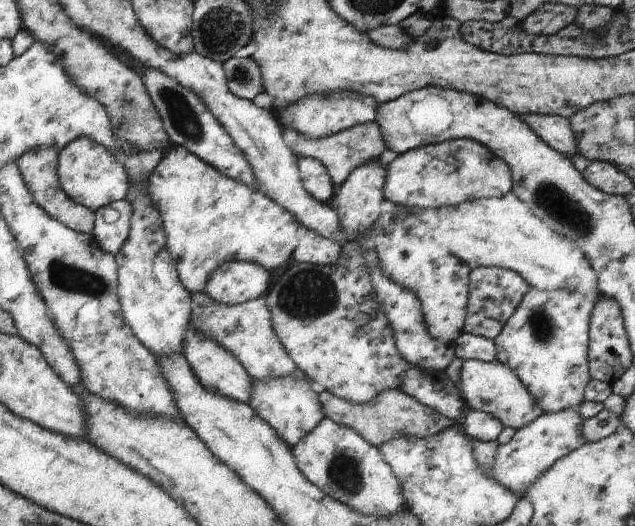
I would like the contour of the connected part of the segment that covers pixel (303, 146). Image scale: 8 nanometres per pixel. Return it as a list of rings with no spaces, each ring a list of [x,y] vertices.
[[[375,121],[358,124],[320,139],[308,139],[292,130],[283,128],[282,137],[285,146],[289,147],[296,158],[311,157],[317,159],[326,168],[332,184],[340,185],[345,182],[345,178],[354,168],[377,160],[387,160],[389,156]]]

